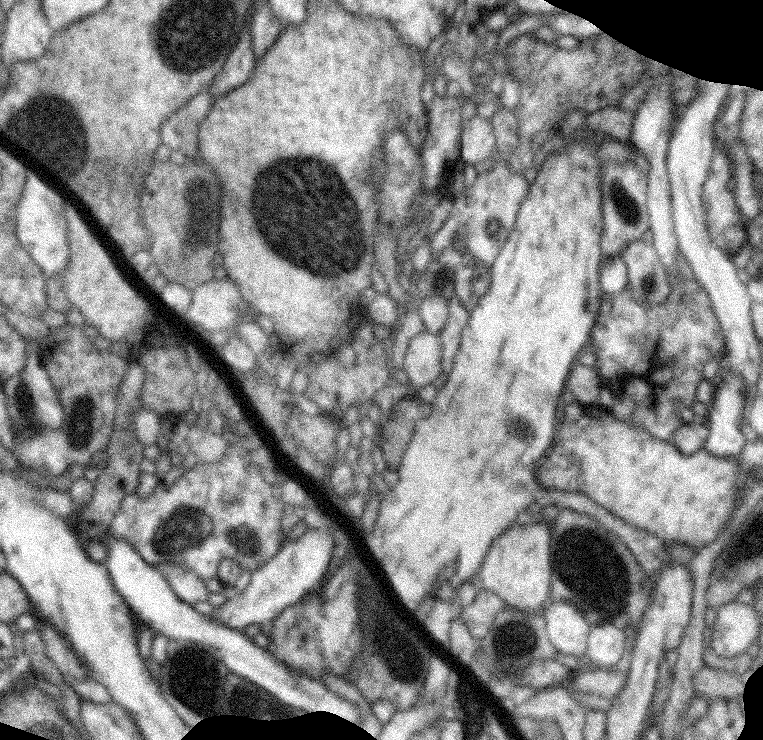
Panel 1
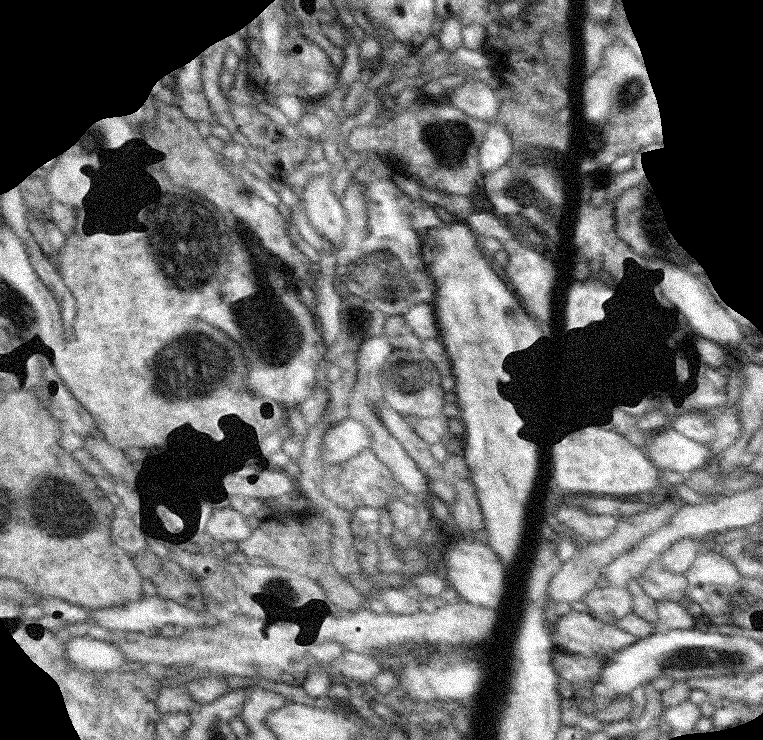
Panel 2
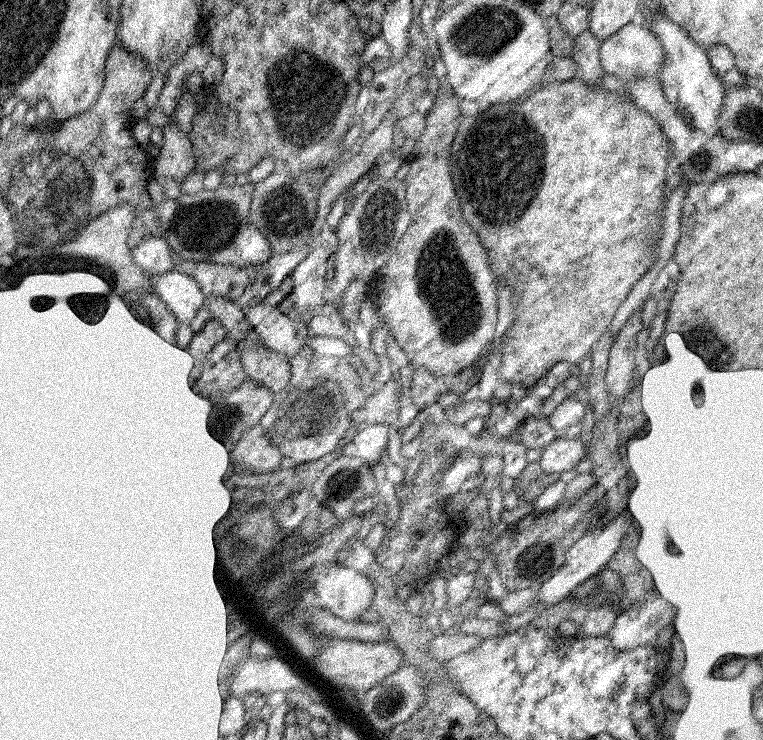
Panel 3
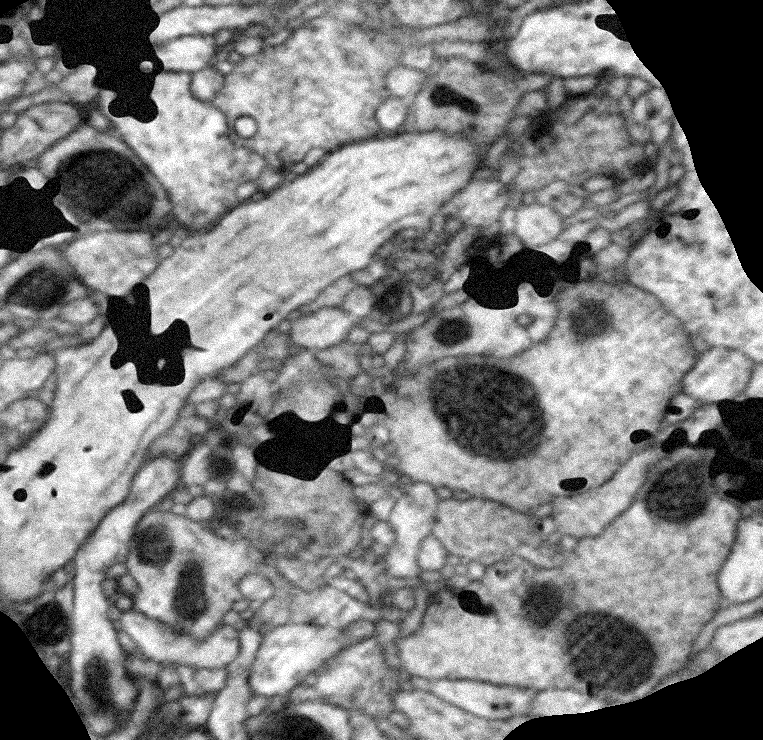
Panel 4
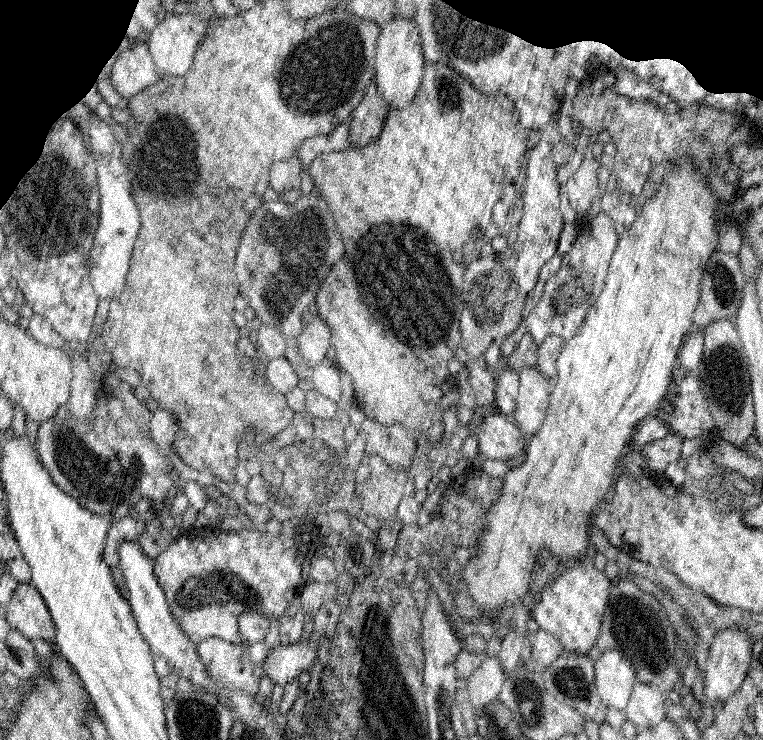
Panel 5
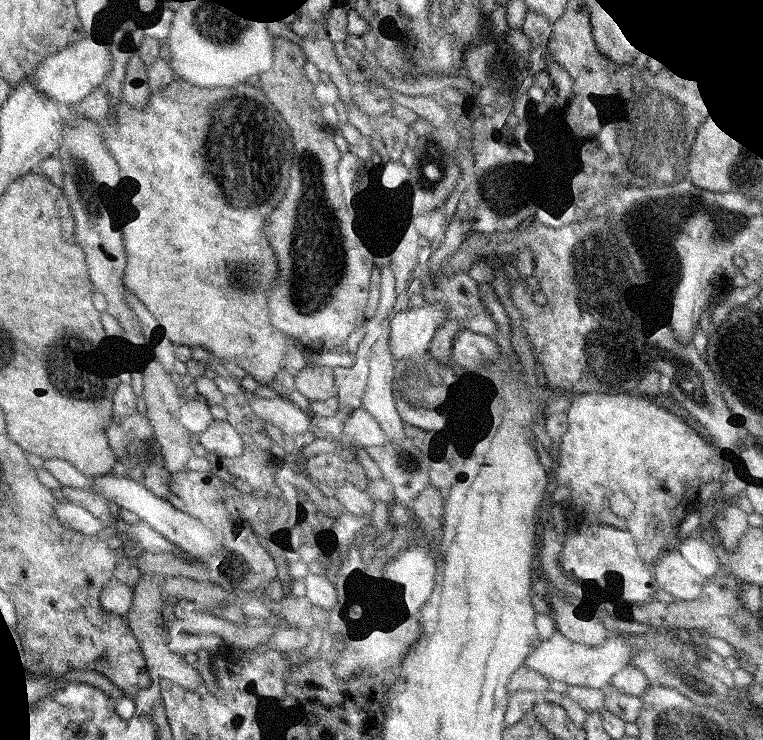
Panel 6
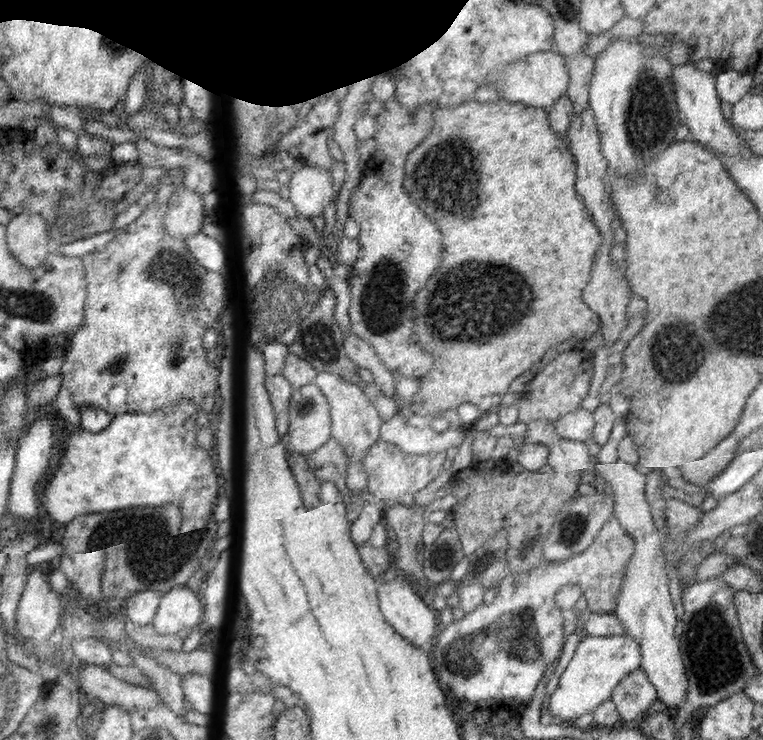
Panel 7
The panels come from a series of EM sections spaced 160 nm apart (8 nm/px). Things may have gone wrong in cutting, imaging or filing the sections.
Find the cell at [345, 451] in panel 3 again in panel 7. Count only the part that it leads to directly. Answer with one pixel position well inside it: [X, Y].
[425, 442]

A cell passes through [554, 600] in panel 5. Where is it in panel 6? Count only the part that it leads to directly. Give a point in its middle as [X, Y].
[606, 560]

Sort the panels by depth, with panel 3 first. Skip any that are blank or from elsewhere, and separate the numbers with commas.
3, 6, 2, 7, 4, 1, 5

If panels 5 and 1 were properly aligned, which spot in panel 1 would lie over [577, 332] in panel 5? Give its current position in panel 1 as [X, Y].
[492, 276]

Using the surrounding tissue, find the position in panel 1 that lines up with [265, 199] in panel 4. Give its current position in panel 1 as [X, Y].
[555, 411]

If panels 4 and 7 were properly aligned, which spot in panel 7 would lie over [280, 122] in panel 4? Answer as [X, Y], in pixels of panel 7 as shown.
[152, 363]

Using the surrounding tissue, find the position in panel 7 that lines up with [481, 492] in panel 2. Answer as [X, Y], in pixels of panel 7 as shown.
[348, 531]

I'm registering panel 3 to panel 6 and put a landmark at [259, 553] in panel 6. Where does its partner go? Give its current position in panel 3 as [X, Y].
[507, 550]

